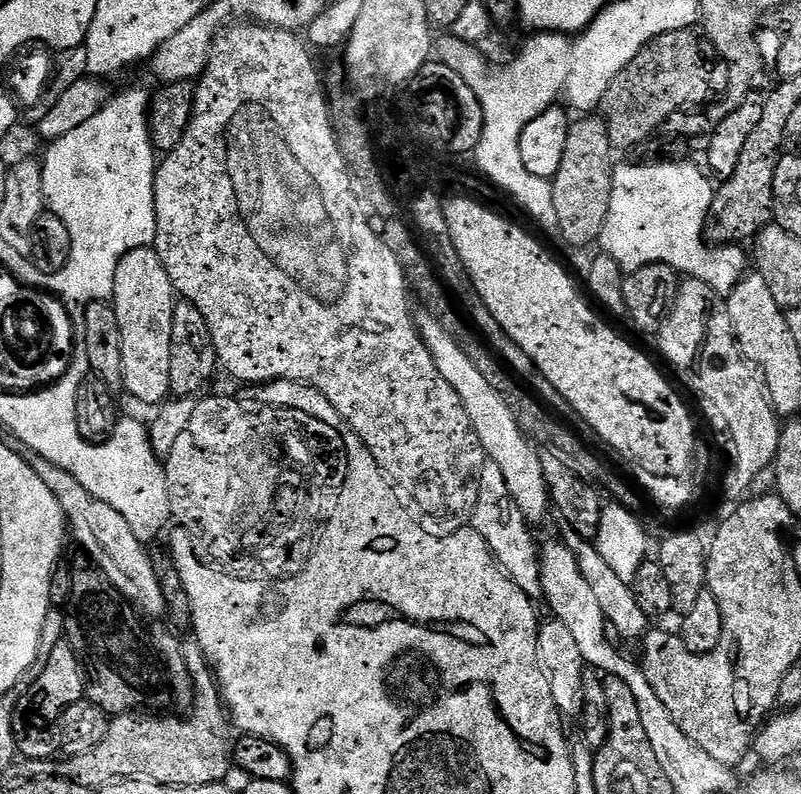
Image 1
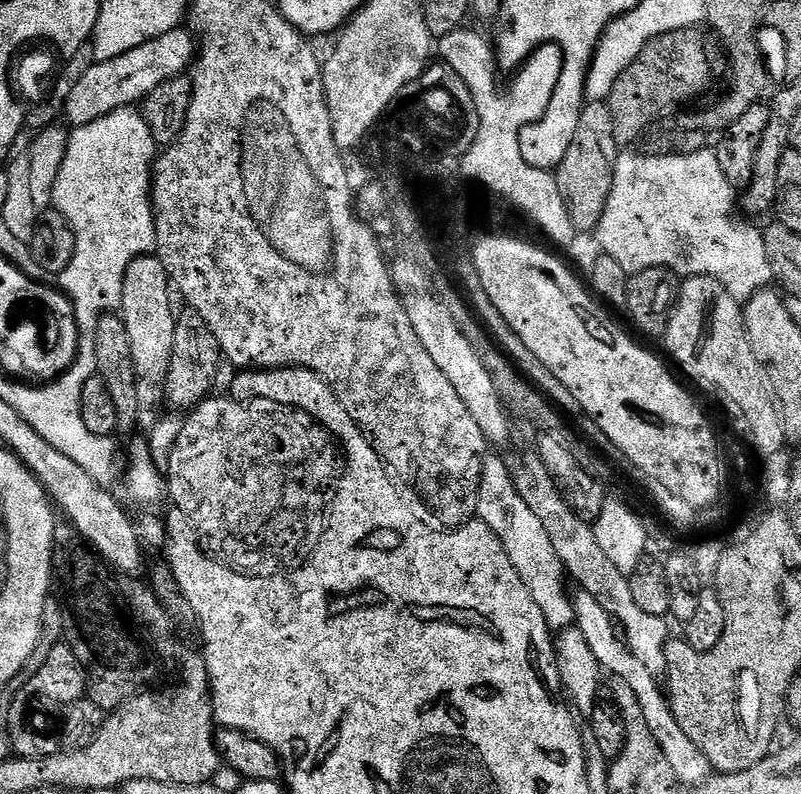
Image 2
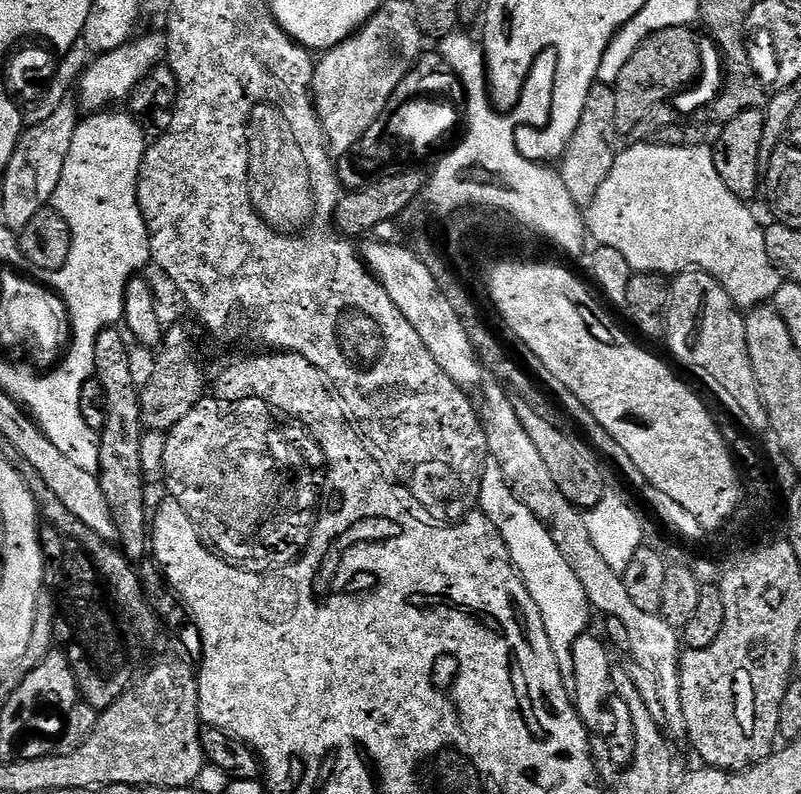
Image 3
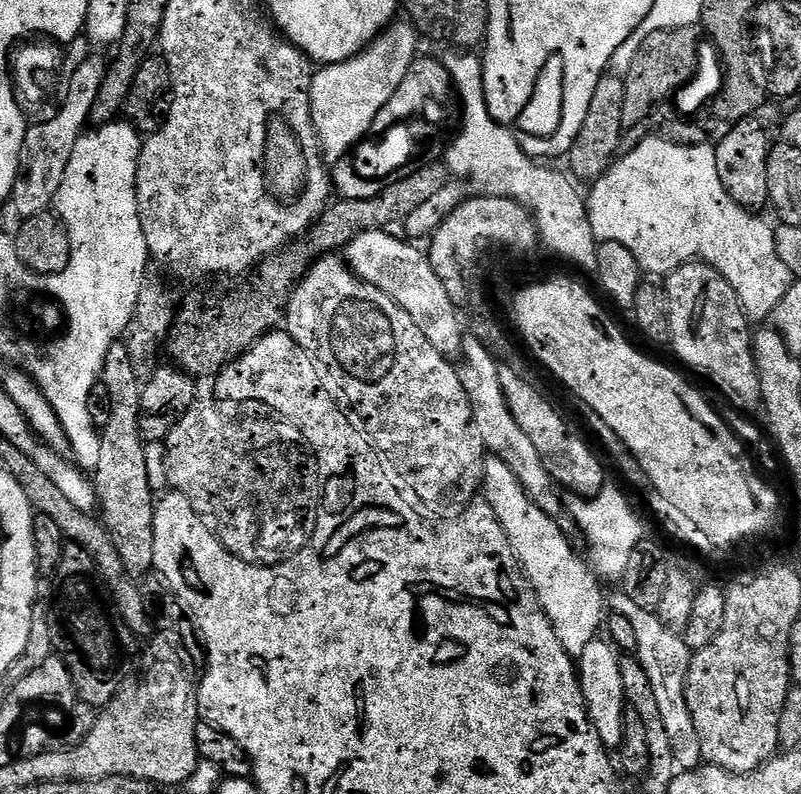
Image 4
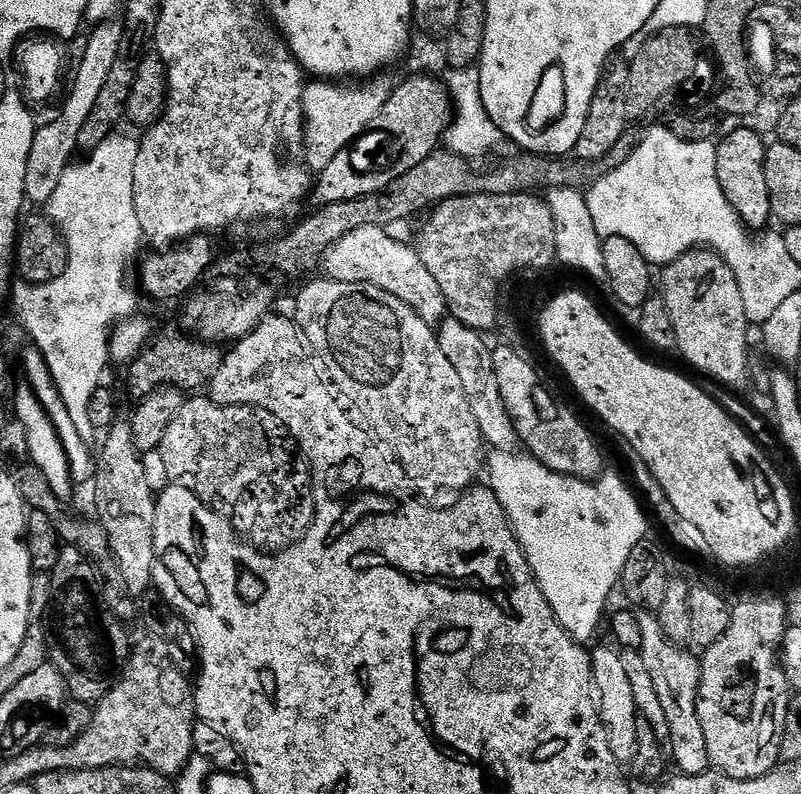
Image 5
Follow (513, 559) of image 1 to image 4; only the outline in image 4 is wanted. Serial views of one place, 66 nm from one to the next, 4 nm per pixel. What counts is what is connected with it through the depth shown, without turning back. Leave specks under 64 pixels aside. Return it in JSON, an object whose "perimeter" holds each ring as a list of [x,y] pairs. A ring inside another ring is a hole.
{"perimeter":[[[488,454],[484,457],[483,499],[494,510],[506,538],[518,558],[524,575],[528,577],[542,610],[554,626],[562,650],[573,658],[579,658],[582,650],[597,639],[600,623],[606,612],[606,596],[596,581],[596,576],[576,557],[570,541],[564,537],[557,521],[548,516],[526,494],[515,474],[502,462],[502,458]]]}

